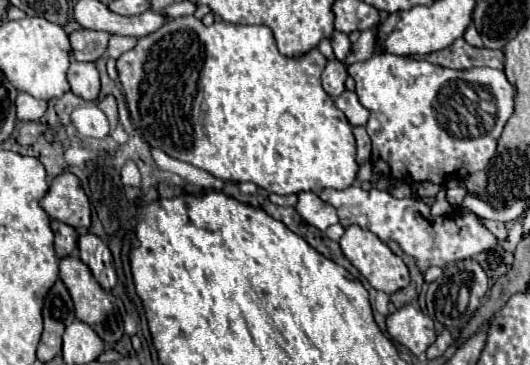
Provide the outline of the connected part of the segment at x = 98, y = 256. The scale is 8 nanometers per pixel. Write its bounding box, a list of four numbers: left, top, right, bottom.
[79,233,117,291]

